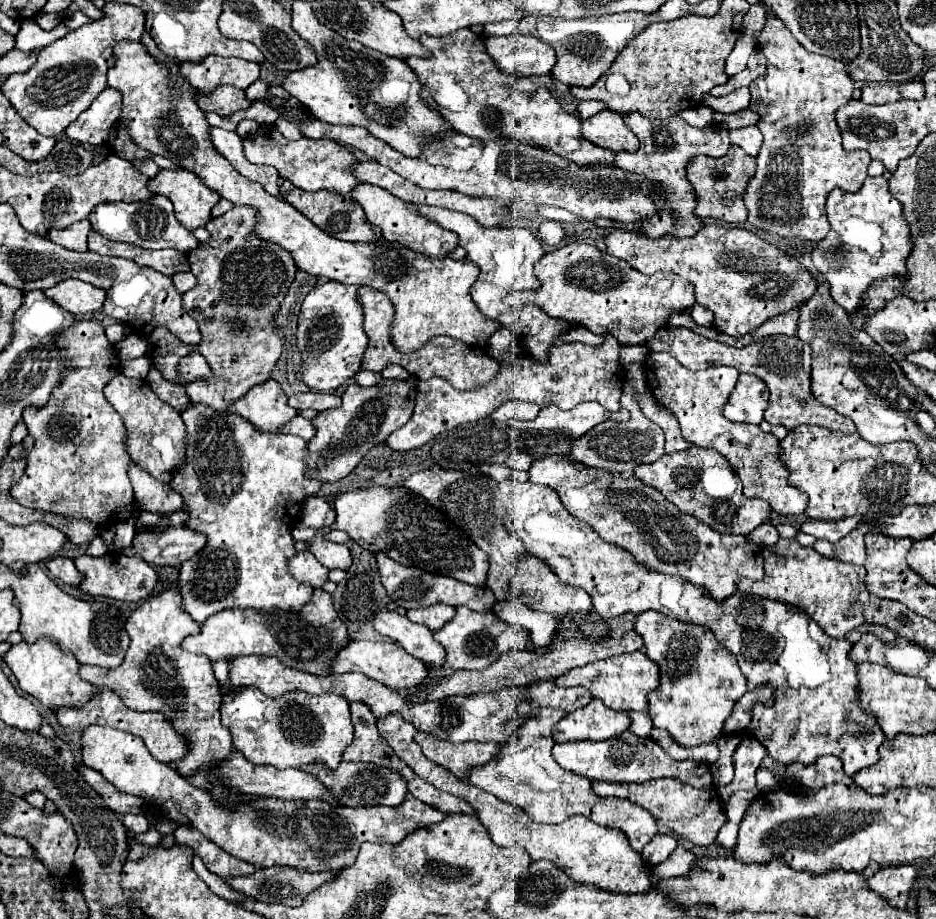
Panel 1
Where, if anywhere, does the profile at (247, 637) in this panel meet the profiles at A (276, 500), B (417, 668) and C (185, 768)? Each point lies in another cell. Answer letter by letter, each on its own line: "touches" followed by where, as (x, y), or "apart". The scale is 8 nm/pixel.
A: touches (259, 611)
B: touches (336, 656)
C: touches (194, 652)

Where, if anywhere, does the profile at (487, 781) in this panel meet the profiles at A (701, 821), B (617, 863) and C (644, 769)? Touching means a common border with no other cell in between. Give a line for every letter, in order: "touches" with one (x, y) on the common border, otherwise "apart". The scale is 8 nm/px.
A: touches (626, 799)
B: touches (555, 823)
C: touches (566, 768)

